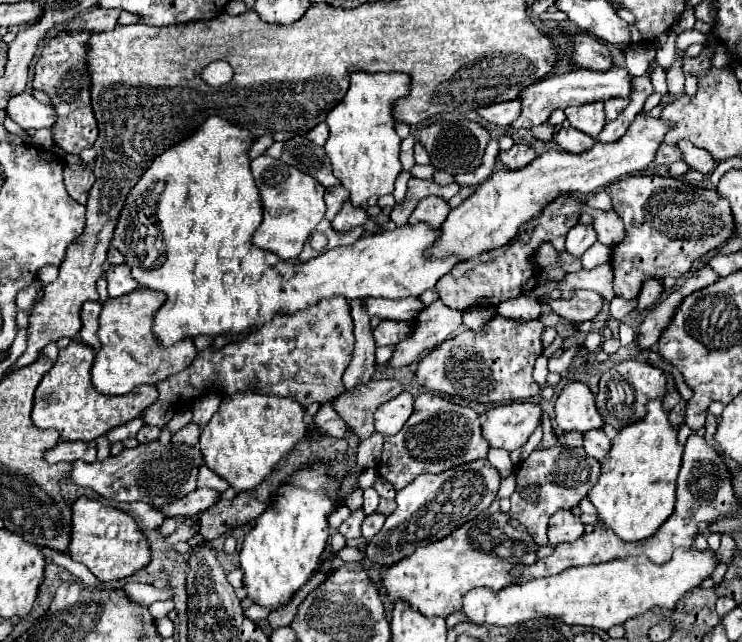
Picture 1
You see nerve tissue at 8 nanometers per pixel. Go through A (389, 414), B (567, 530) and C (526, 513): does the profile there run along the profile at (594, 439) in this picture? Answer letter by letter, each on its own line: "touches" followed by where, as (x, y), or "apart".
A: apart
B: apart
C: touches (590, 455)

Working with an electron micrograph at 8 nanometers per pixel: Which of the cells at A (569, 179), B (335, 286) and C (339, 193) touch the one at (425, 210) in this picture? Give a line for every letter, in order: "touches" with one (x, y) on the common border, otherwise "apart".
A: touches (445, 219)
B: touches (425, 223)
C: apart

